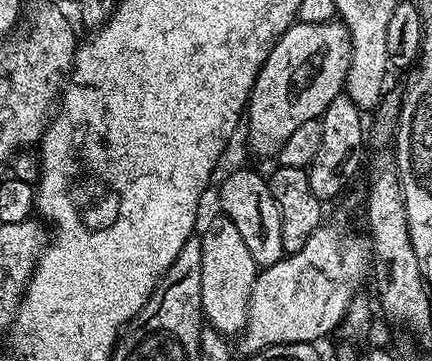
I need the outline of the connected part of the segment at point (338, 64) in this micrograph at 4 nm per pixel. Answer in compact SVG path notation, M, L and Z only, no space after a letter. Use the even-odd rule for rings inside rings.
M297 21L286 29L286 33L282 33L282 37L270 49L248 99L246 127L248 123L248 143L254 154L279 156L282 145L286 145L286 137L290 137L294 129L324 114L330 101L343 92L346 73L350 69L351 52L350 33L346 25L339 21L320 25L306 25Z

